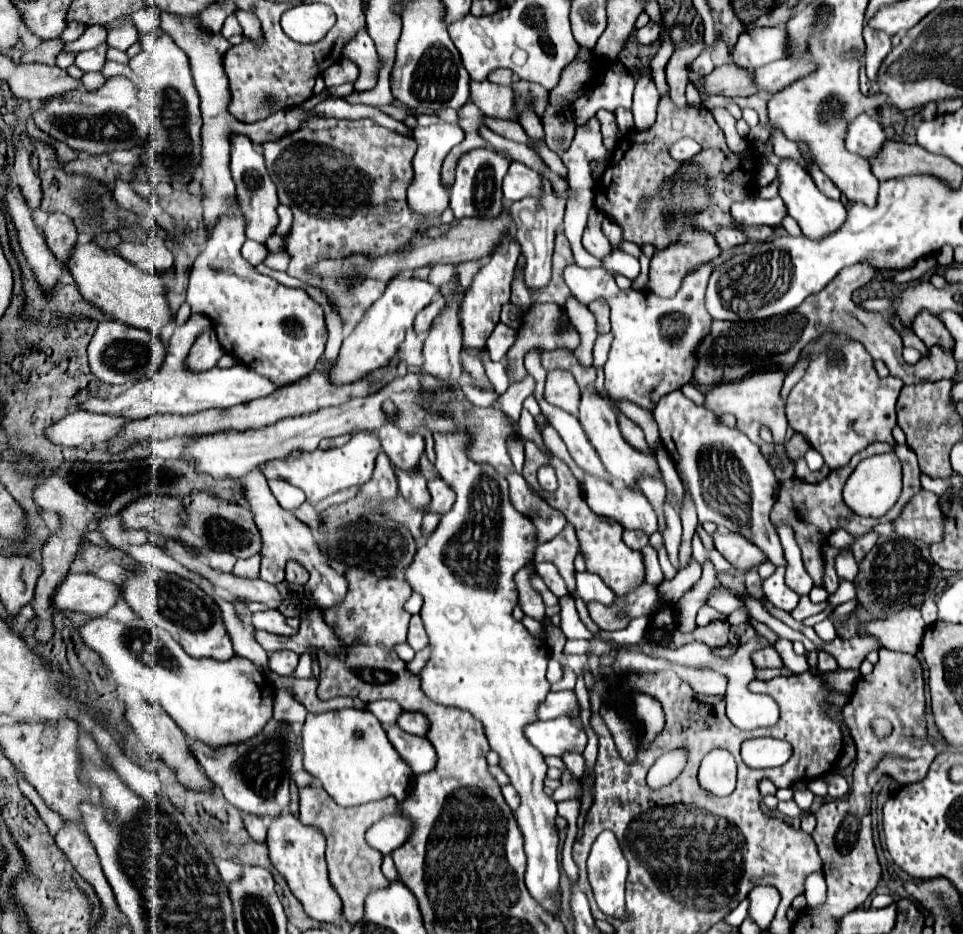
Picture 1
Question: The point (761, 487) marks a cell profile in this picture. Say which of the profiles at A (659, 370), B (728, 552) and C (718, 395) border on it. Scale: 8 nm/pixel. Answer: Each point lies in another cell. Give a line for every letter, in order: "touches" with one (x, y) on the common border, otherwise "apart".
A: touches (663, 396)
B: touches (747, 539)
C: touches (753, 443)

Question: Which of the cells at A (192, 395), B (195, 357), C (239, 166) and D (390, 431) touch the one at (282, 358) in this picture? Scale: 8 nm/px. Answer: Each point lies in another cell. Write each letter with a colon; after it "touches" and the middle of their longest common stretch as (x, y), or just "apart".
A: touches (258, 373)
B: touches (218, 341)
C: touches (242, 214)
D: apart

